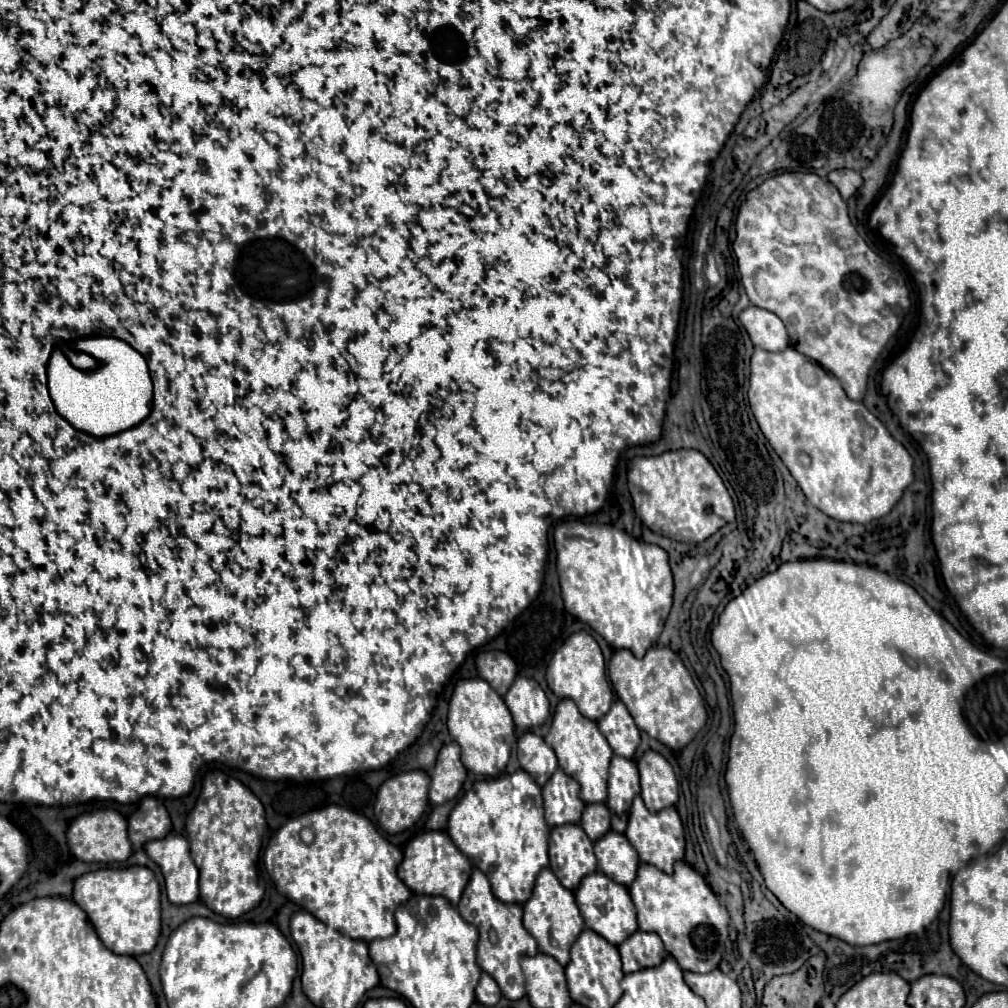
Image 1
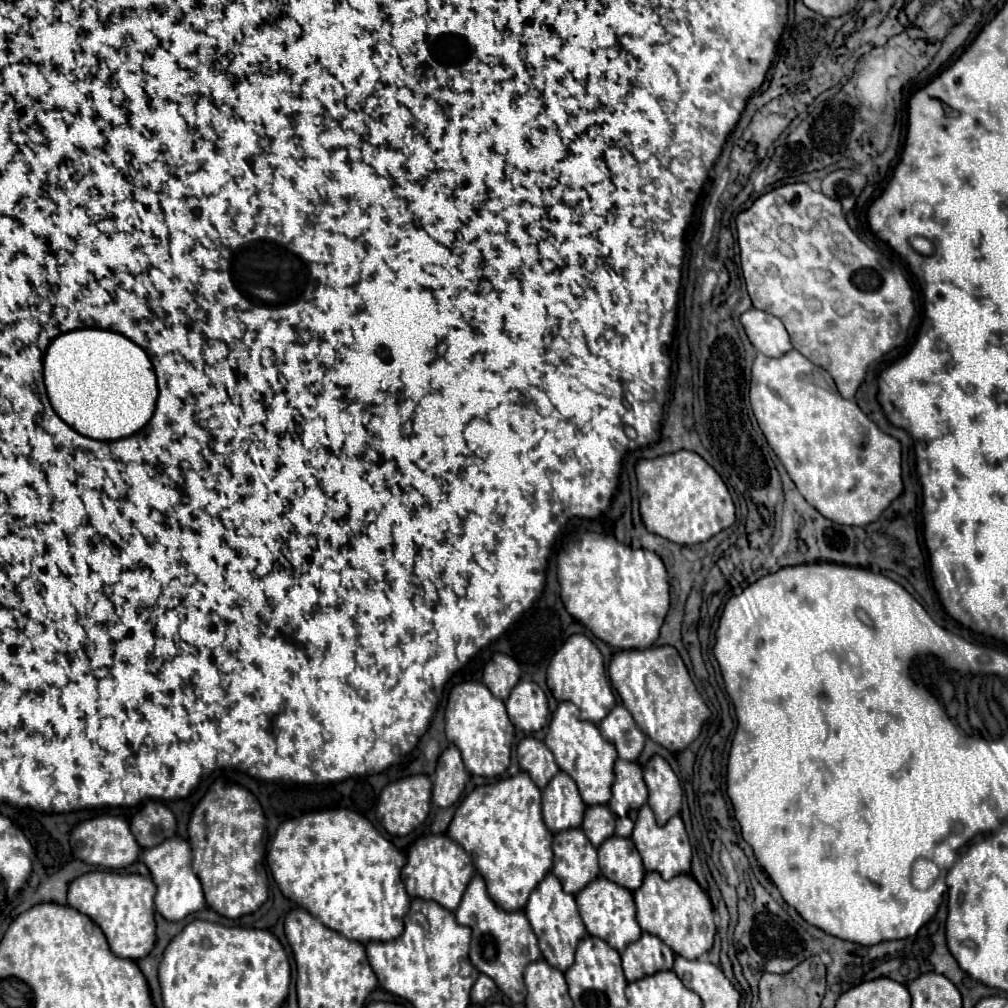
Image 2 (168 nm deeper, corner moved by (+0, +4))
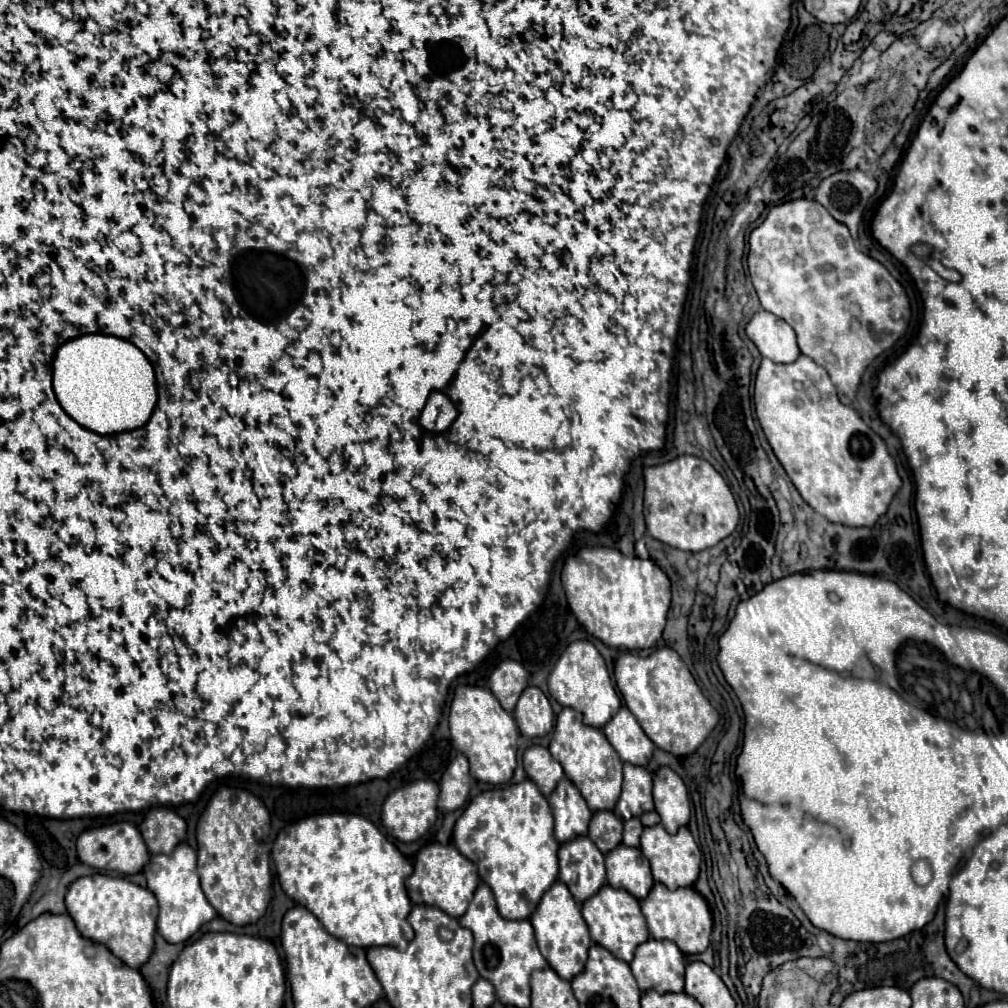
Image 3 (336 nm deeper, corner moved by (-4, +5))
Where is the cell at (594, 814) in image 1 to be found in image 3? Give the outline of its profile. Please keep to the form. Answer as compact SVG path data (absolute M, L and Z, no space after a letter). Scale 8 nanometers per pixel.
M597 811L593 813L587 837L599 847L601 853L607 853L623 839L623 821L611 811Z

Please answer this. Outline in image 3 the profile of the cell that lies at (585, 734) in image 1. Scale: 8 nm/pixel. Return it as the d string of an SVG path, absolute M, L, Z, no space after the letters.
M565 707L557 717L549 751L555 759L559 759L561 767L565 769L565 777L571 779L575 787L579 787L591 811L613 811L619 799L623 763L601 729L587 727L575 709Z

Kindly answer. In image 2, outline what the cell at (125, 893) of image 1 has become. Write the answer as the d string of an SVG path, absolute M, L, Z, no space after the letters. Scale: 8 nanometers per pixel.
M107 870L87 872L69 886L69 906L87 914L105 934L111 950L129 960L147 956L155 944L155 882L141 874L119 874Z

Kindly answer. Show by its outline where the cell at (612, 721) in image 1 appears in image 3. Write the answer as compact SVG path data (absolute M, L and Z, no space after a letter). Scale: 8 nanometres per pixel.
M621 707L611 721L603 727L605 737L615 747L619 757L631 765L647 767L653 757L653 741L643 733L637 719L631 715L627 707Z

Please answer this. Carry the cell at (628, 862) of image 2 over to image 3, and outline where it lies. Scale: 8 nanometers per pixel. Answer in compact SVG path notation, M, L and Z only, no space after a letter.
M619 845L605 855L607 883L629 891L635 899L645 899L653 887L651 867L641 849Z

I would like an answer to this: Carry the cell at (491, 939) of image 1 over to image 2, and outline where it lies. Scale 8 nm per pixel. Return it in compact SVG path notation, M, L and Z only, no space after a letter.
M475 874L471 884L467 886L467 892L463 894L463 900L459 908L455 910L455 918L459 924L469 926L473 930L471 936L471 962L473 966L491 976L495 984L511 998L511 1002L523 1002L525 1000L525 984L523 984L523 970L531 960L539 960L541 952L537 946L537 938L531 932L531 926L527 924L527 916L523 916L521 910L507 912L499 908L487 894L487 886L483 876Z

